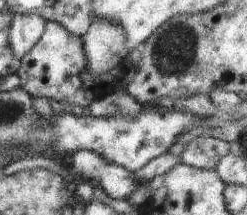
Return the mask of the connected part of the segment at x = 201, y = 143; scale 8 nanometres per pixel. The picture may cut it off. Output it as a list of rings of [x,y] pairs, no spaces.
[[[209,135],[191,140],[180,154],[182,163],[202,170],[215,170],[220,158],[229,152],[226,141]]]

